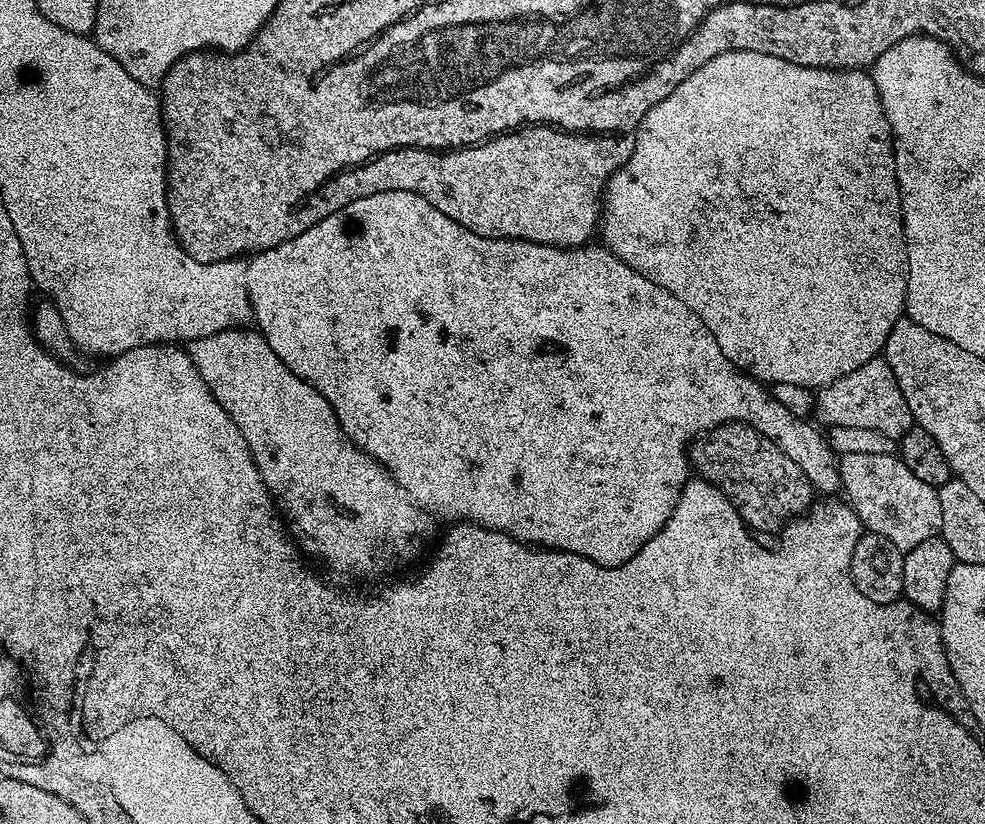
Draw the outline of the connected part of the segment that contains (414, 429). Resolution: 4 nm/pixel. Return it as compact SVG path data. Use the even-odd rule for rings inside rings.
M382 190L378 194L370 194L366 198L358 198L354 202L350 202L350 206L330 214L330 218L322 218L322 222L318 222L314 226L310 226L310 230L282 242L277 248L265 248L257 251L247 261L247 266L246 290L248 291L248 300L252 303L254 324L260 335L266 338L270 350L274 350L274 354L278 354L281 362L295 376L305 380L311 388L317 388L331 402L332 409L336 411L336 417L340 427L344 430L345 436L351 438L364 451L370 453L379 464L383 464L388 469L388 473L412 495L413 500L425 512L432 513L433 517L449 516L449 521L452 522L480 524L483 528L492 529L493 532L504 532L515 540L521 540L524 544L557 552L578 554L582 558L594 562L600 568L613 568L630 558L634 558L634 554L638 554L640 547L656 534L670 518L672 508L676 505L676 499L680 497L680 491L683 490L684 483L690 478L690 456L688 451L692 441L701 434L711 433L712 429L719 428L722 424L737 422L749 424L753 429L759 429L760 432L767 433L768 436L772 437L772 440L776 440L776 443L784 448L784 451L789 452L794 465L802 470L802 474L805 475L805 478L812 484L817 493L836 494L841 491L838 457L832 451L831 446L828 445L827 435L815 423L809 422L805 417L790 414L790 410L786 410L786 406L782 406L782 402L774 399L771 391L761 381L755 380L748 373L741 372L739 368L733 366L726 356L718 350L718 344L714 342L708 327L685 304L678 302L678 298L674 298L674 294L662 290L662 286L650 282L642 274L638 274L633 268L626 266L626 262L619 260L609 248L603 247L599 243L589 242L583 248L567 249L546 246L529 240L499 240L489 236L479 236L470 230L466 230L466 226L454 222L454 218L442 214L442 210L438 210L433 206L425 196L419 196L410 190Z

